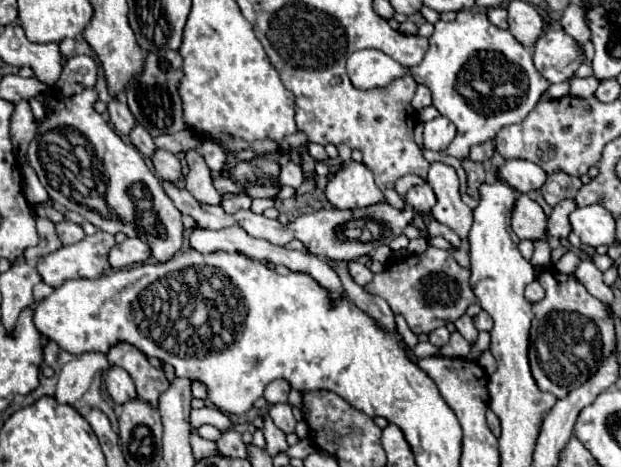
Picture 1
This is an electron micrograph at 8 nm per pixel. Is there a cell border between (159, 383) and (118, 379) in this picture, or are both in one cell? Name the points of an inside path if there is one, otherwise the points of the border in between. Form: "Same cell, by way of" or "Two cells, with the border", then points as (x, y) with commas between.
Two cells, with the border (110, 365), (118, 365), (119, 367), (122, 367), (125, 371), (127, 371), (127, 373), (129, 373), (136, 387), (136, 398)

